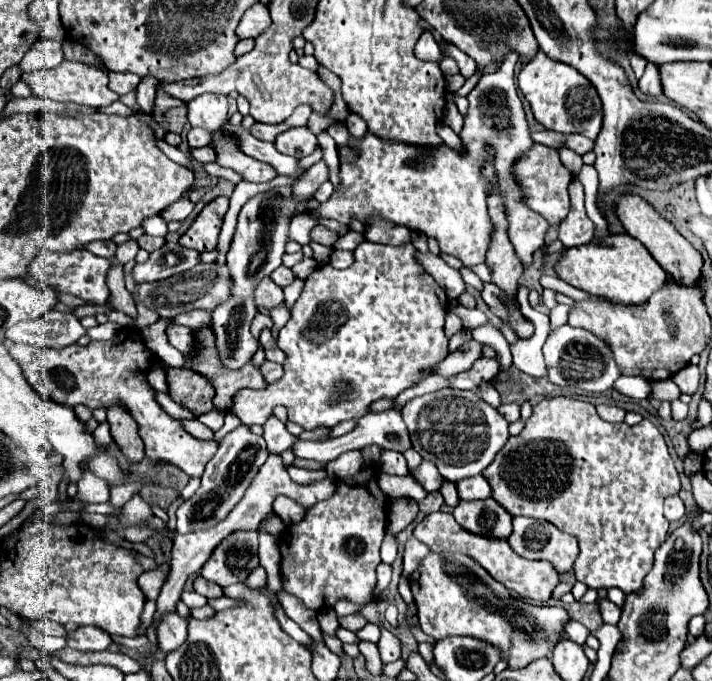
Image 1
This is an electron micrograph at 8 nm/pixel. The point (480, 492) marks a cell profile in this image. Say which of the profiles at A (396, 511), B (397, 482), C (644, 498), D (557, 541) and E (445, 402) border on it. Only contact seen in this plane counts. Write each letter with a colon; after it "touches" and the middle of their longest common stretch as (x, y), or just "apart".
A: apart
B: apart
C: touches (488, 483)
D: apart
E: touches (468, 477)

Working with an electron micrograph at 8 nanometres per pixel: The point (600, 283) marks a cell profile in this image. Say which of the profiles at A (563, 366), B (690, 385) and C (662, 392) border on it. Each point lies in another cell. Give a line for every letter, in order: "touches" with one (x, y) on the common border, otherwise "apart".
A: apart
B: apart
C: apart

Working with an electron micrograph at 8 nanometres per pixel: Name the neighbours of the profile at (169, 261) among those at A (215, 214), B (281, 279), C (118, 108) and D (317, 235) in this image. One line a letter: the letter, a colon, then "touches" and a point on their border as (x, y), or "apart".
A: touches (189, 247)
B: apart
C: apart
D: apart

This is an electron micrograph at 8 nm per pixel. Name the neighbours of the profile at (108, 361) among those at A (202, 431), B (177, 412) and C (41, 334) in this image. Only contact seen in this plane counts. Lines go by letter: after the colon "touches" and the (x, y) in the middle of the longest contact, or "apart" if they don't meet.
A: touches (192, 435)
B: touches (164, 409)
C: touches (54, 348)

